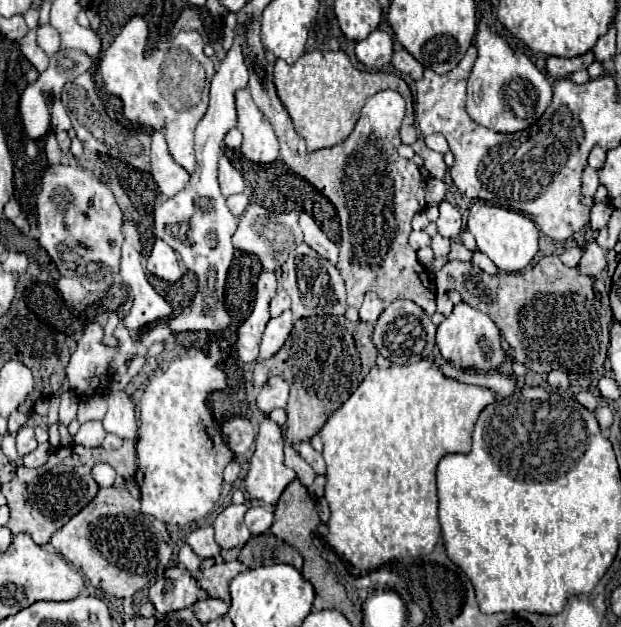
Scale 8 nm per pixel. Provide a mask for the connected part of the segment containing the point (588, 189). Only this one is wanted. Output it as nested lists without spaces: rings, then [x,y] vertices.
[[[586,166],[584,176],[582,176],[582,194],[588,196],[588,198],[592,198],[592,194],[596,192],[596,186],[598,186],[598,182],[596,180],[592,182],[592,168]]]

